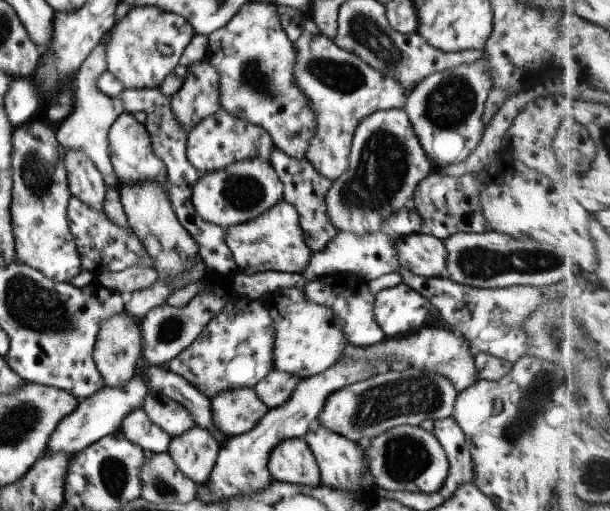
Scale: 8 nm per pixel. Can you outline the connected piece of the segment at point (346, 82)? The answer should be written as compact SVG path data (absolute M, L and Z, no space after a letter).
M311 18L306 19L301 36L292 42L295 47L295 85L301 87L315 111L317 128L305 158L326 179L334 181L349 166L355 129L365 117L380 110L401 109L405 89L399 80L383 75L356 54L335 46Z

